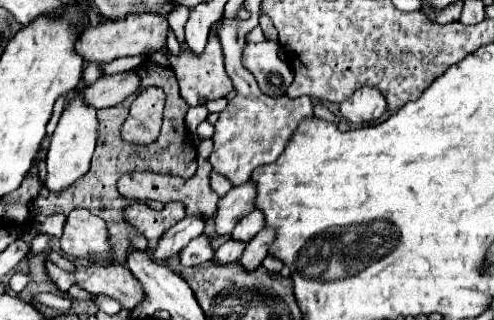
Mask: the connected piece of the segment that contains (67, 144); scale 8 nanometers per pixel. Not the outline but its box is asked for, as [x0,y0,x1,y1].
[45,97,99,193]

